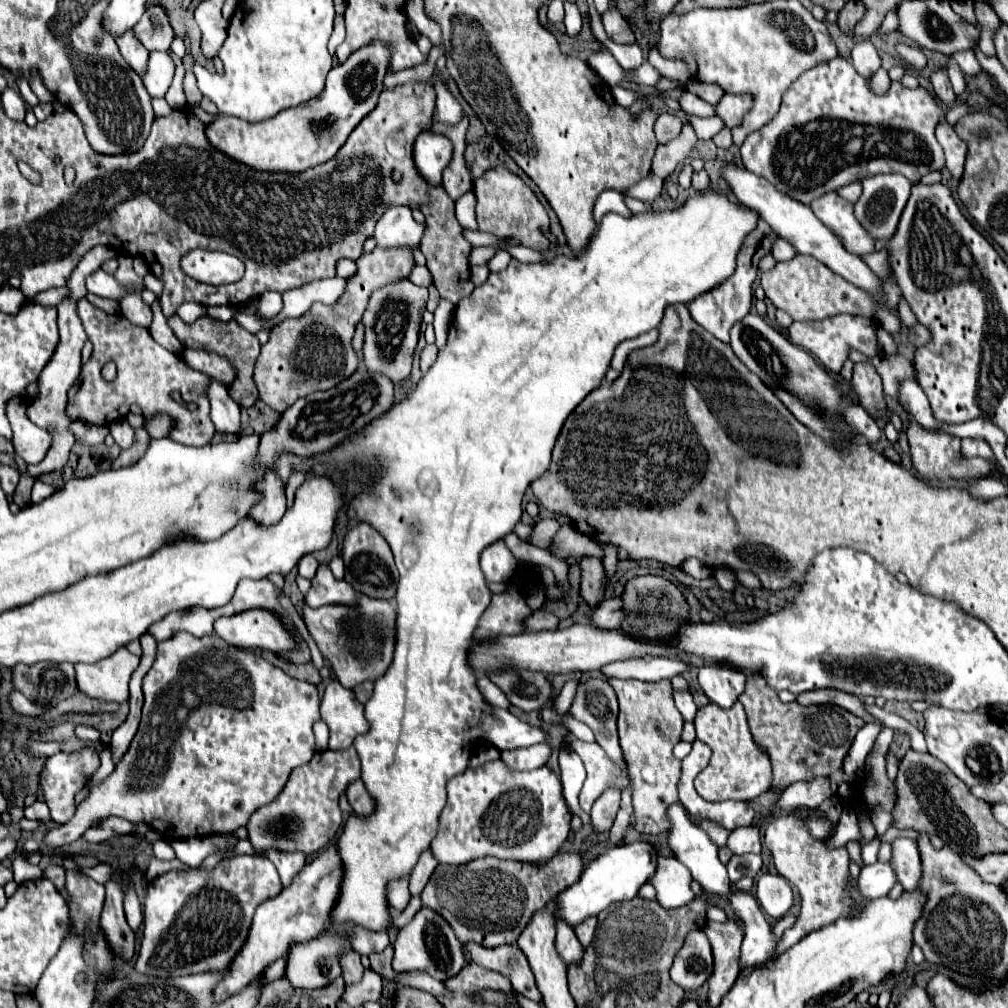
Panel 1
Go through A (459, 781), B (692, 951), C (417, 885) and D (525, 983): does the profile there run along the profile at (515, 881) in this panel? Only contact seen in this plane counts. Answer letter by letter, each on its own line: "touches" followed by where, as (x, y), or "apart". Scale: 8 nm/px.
A: touches (502, 859)
B: apart
C: touches (428, 880)
D: touches (489, 947)

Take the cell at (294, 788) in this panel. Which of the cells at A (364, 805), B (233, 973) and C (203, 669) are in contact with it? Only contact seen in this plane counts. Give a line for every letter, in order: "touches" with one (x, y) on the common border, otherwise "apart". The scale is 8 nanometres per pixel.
A: touches (350, 782)
B: touches (323, 849)
C: touches (283, 787)

